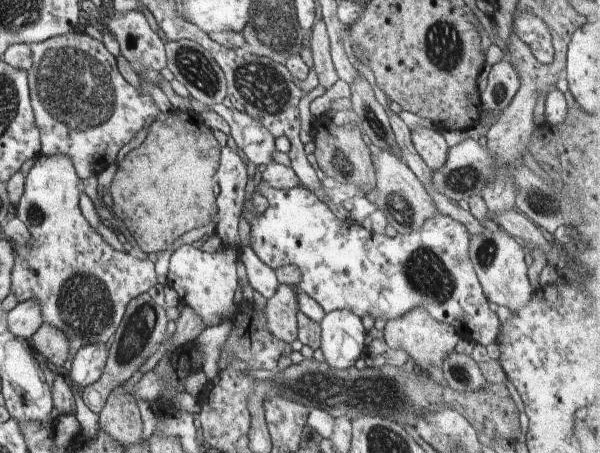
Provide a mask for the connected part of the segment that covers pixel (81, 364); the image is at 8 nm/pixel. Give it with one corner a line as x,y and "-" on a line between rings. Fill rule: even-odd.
92,343
80,347
72,356
71,368
64,373
66,378
72,379
72,383
79,389
96,383
102,373
108,359
109,351
104,343

